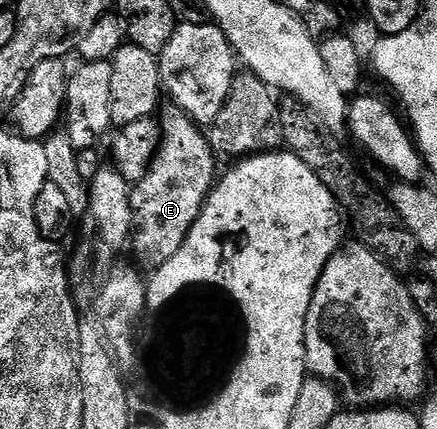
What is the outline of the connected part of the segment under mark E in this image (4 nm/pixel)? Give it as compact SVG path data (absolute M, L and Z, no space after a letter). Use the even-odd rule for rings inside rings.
M178 108L170 109L162 111L159 150L149 172L140 182L134 183L131 192L133 229L129 246L135 249L134 261L147 272L159 270L166 262L173 260L173 256L177 256L177 248L185 244L217 181L217 154L211 149L208 135L199 131L202 129L188 114Z

